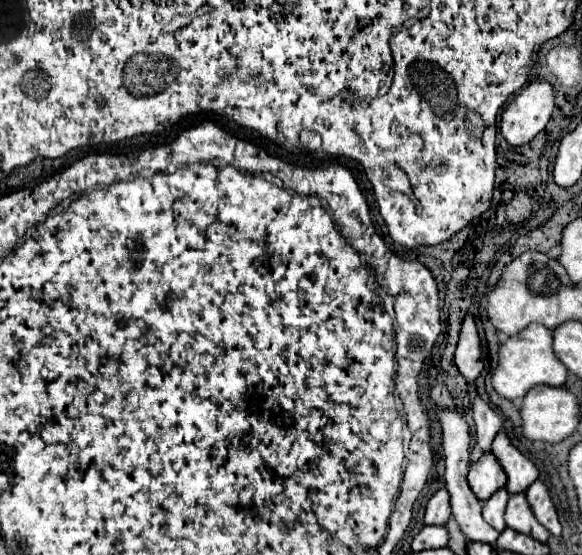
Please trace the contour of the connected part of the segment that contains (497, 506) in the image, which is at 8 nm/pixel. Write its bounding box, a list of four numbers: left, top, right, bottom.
[483,488,509,532]

